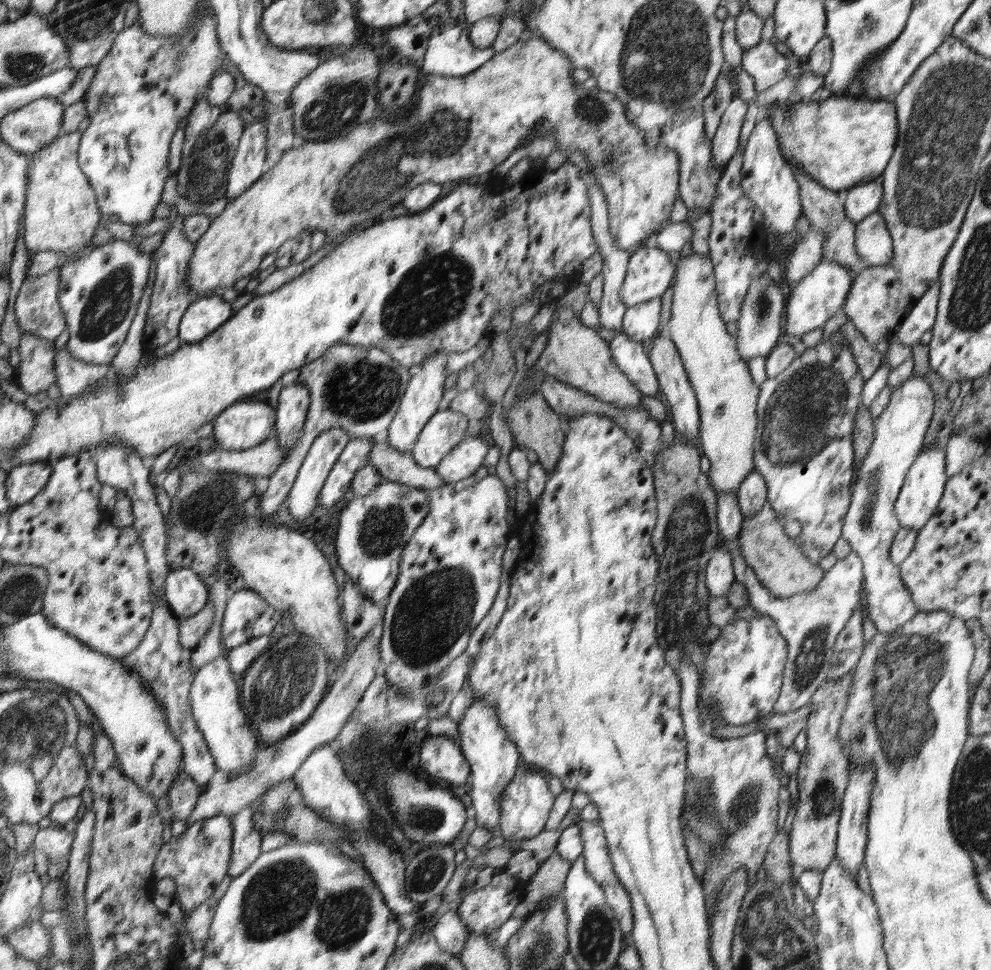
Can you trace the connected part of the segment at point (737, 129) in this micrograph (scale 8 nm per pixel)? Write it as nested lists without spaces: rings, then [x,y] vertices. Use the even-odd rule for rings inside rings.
[[[735,96],[724,111],[720,126],[711,140],[711,165],[715,169],[722,170],[722,166],[725,166],[737,150],[747,110],[748,101]]]

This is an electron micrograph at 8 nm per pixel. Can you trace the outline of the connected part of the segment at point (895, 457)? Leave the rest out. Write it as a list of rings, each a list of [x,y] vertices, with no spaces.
[[[912,375],[900,387],[893,390],[890,402],[875,420],[874,440],[855,473],[855,480],[851,488],[851,501],[843,518],[841,538],[850,544],[850,549],[856,552],[862,561],[865,611],[869,613],[867,616],[876,625],[877,632],[891,633],[910,622],[916,614],[920,614],[920,609],[912,601],[910,591],[902,583],[900,566],[890,559],[890,548],[896,533],[901,529],[894,510],[895,502],[912,463],[923,450],[925,434],[933,415],[934,401],[929,382],[922,377]]]

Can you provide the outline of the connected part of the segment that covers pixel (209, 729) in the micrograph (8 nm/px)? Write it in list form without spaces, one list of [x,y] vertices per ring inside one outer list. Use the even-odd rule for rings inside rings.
[[[224,652],[198,669],[190,687],[189,697],[192,716],[215,760],[216,770],[231,770],[232,773],[245,774],[255,761],[258,748],[256,738],[240,710],[237,681],[235,676],[232,676],[231,665]]]

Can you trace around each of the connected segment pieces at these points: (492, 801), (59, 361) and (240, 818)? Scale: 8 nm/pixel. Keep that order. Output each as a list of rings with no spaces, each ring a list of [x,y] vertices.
[[[479,696],[471,701],[463,719],[459,722],[458,743],[462,746],[463,754],[471,762],[472,788],[470,804],[476,810],[476,825],[488,830],[498,830],[502,811],[500,801],[507,786],[515,778],[516,766],[520,762],[521,751],[516,742],[511,741],[507,729],[500,725],[498,706],[487,704],[485,696]]]
[[[67,346],[55,355],[57,385],[62,393],[61,400],[65,402],[80,396],[90,386],[104,382],[110,369],[108,364],[82,362],[72,358]]]
[[[251,807],[230,815],[235,826],[233,844],[236,845],[236,858],[232,859],[232,879],[244,872],[261,853],[261,837],[254,824],[254,813]]]

